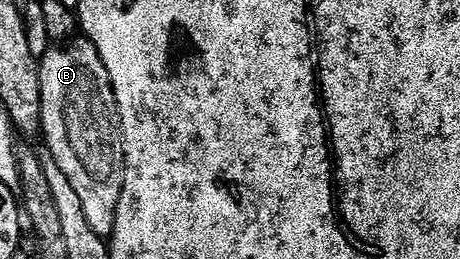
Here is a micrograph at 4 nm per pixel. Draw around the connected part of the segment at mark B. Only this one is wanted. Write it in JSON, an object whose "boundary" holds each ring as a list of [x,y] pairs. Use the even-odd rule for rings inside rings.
{"boundary":[[[84,36],[78,37],[68,44],[54,45],[41,57],[39,65],[41,68],[39,72],[39,84],[41,85],[41,134],[43,139],[45,138],[44,149],[53,157],[55,164],[59,164],[59,168],[63,168],[63,176],[67,176],[67,180],[71,180],[71,188],[75,188],[79,200],[83,200],[83,216],[87,216],[87,224],[91,224],[91,232],[95,232],[101,238],[108,240],[113,236],[115,212],[119,208],[119,196],[123,192],[123,180],[125,179],[125,142],[121,138],[121,117],[117,114],[117,101],[115,100],[115,92],[111,84],[111,76],[107,76],[107,68],[95,48],[95,44]]]}

